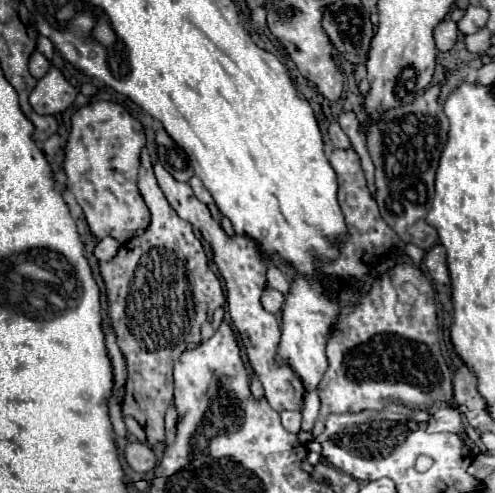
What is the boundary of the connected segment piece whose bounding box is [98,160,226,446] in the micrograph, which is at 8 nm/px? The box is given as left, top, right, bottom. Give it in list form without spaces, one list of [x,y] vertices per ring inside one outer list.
[[[140,160],[138,188],[146,206],[152,212],[152,224],[146,228],[144,234],[128,240],[112,260],[100,262],[98,268],[106,286],[108,322],[116,334],[116,344],[122,350],[128,364],[122,416],[134,416],[144,426],[148,442],[156,446],[164,442],[164,414],[172,404],[172,366],[190,342],[200,342],[200,326],[212,320],[214,310],[224,306],[226,298],[220,280],[208,266],[204,248],[200,240],[194,236],[190,222],[182,220],[174,212],[174,208],[168,204],[166,196],[158,188],[150,160]]]

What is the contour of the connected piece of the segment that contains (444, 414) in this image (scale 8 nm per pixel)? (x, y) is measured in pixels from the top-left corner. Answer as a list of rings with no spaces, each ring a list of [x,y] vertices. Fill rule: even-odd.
[[[446,406],[446,408],[440,408],[440,410],[432,412],[426,430],[428,432],[454,432],[454,434],[464,432],[458,408]]]

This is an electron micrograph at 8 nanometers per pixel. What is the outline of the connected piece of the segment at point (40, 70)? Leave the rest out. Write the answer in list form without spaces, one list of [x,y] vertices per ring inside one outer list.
[[[34,52],[32,58],[29,60],[29,72],[36,78],[40,80],[48,70],[50,70],[50,62],[46,60],[46,56],[42,52]]]

